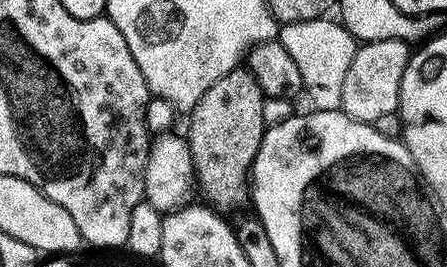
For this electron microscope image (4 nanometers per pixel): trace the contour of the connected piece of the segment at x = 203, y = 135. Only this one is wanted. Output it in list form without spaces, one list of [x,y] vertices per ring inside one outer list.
[[[240,68],[234,70],[229,76],[225,76],[225,80],[217,83],[193,111],[195,119],[191,122],[189,145],[195,161],[197,186],[202,197],[204,194],[208,198],[206,201],[216,211],[239,210],[246,202],[248,205],[252,201],[255,161],[263,143],[263,135],[269,129],[269,121],[267,122],[266,116],[263,115],[263,102],[265,103],[263,89],[257,84],[255,77],[251,75],[250,69]]]

